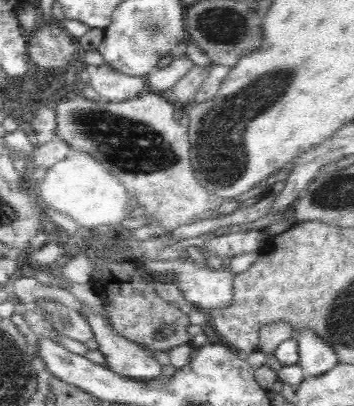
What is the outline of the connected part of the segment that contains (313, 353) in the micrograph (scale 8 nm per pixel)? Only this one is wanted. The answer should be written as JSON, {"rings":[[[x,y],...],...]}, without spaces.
{"rings":[[[303,330],[296,341],[299,343],[299,365],[305,379],[319,377],[333,369],[337,363],[337,354],[311,330]]]}

